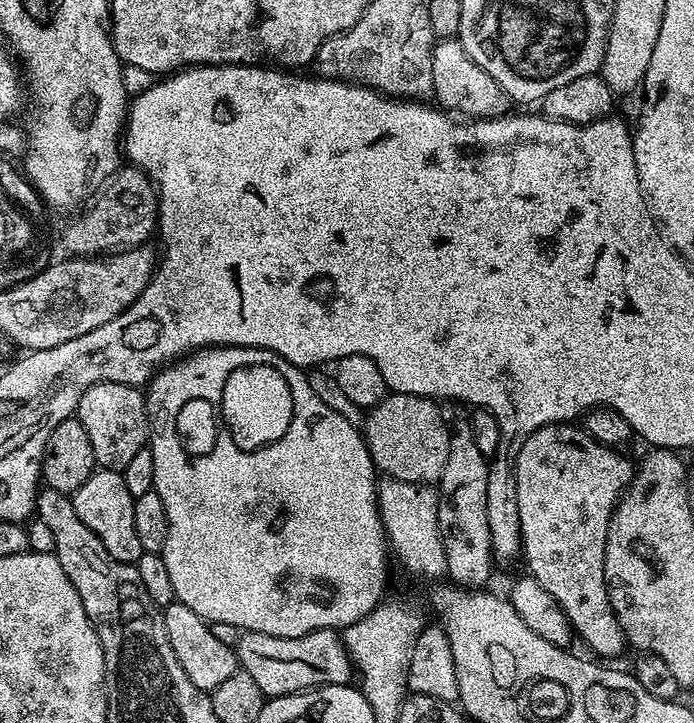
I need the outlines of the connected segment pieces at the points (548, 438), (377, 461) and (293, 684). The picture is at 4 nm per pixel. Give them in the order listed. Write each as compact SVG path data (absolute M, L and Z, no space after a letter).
M575 423L551 424L550 426L542 426L538 430L534 430L534 434L530 434L530 438L526 438L519 445L520 448L516 452L516 468L514 464L514 483L516 493L518 494L518 522L520 523L520 547L522 549L522 560L528 563L526 568L527 575L532 576L542 586L542 590L546 590L546 594L550 594L558 602L558 606L562 608L566 614L569 624L572 626L573 633L577 637L584 639L584 644L597 657L600 656L616 656L623 648L626 648L624 639L624 631L622 626L618 626L618 618L614 614L614 610L610 606L610 598L606 590L606 582L604 581L604 551L606 550L606 534L608 533L608 523L612 517L612 512L621 496L624 495L624 489L628 487L633 475L634 468L628 465L628 460L623 455L623 451L608 447L607 444L600 444L585 432L583 427L577 426Z
M392 392L372 408L364 417L362 435L368 444L368 453L377 473L389 480L401 480L411 484L439 485L442 470L450 458L449 425L444 425L441 405L425 396Z
M330 628L314 630L302 638L278 638L274 634L244 632L234 647L239 667L246 674L250 674L254 682L258 682L258 690L262 690L268 698L306 692L310 688L321 688L327 684L346 684L354 676L352 659L348 657L341 633Z

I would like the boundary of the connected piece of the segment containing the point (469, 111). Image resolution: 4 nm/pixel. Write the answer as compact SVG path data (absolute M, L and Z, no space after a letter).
M459 38L439 41L433 47L432 61L434 62L434 82L432 91L434 100L441 109L455 114L460 118L487 118L489 116L502 116L509 111L510 101L508 95L466 54Z

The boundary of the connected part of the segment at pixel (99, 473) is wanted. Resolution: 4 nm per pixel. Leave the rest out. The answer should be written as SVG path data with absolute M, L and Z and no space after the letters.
M97 467L96 471L90 474L90 478L86 478L86 482L82 482L82 486L78 486L78 490L71 493L71 497L74 514L78 514L78 518L82 518L82 522L86 522L86 526L90 526L90 530L94 530L94 534L98 534L98 542L102 542L102 546L106 546L106 554L110 554L110 558L127 564L136 564L139 561L145 550L138 538L138 530L134 527L136 497L130 494L130 490L126 490L126 482L121 473Z

